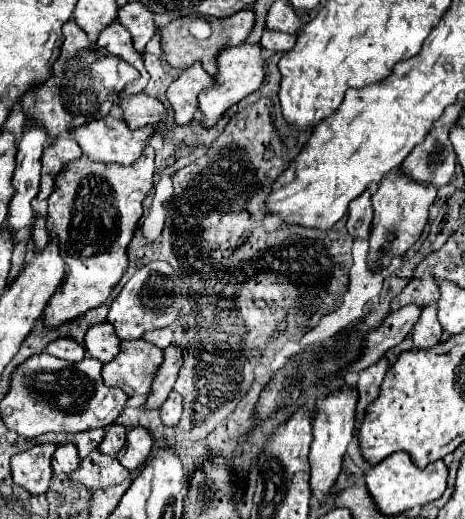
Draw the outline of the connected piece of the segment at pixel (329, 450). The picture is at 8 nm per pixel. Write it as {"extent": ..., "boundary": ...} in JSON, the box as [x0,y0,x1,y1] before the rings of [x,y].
{"extent":[309,388,357,502],"boundary":[[[345,388],[341,392],[331,394],[329,398],[317,402],[317,418],[313,422],[313,442],[311,442],[311,452],[309,452],[311,492],[317,502],[325,502],[329,498],[331,488],[341,474],[343,454],[347,452],[349,442],[353,440],[355,404],[357,404],[357,394],[353,388]]]}

